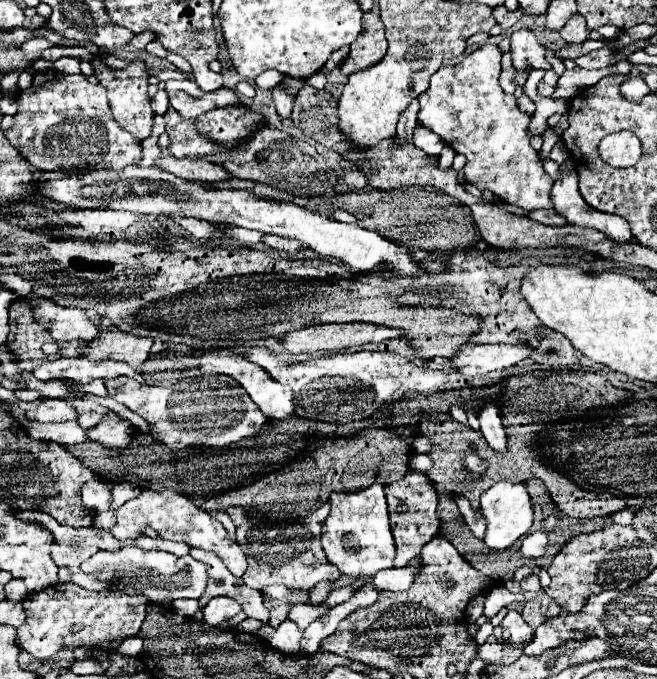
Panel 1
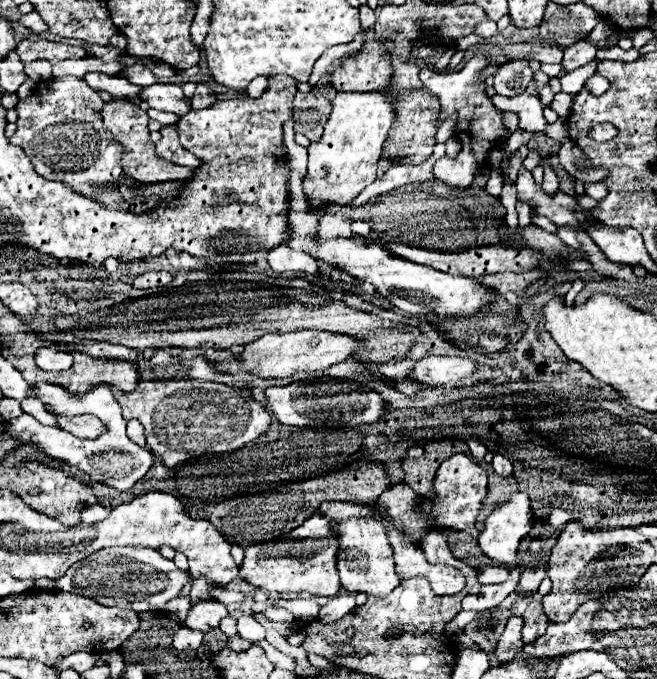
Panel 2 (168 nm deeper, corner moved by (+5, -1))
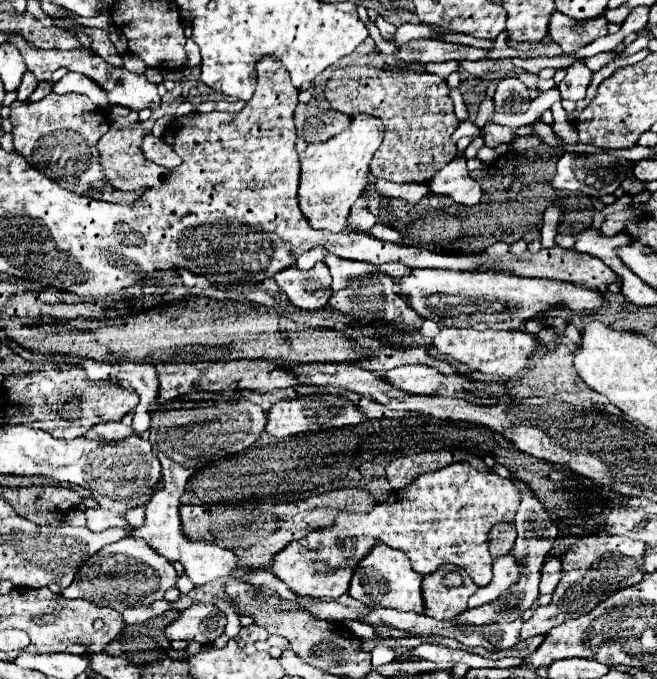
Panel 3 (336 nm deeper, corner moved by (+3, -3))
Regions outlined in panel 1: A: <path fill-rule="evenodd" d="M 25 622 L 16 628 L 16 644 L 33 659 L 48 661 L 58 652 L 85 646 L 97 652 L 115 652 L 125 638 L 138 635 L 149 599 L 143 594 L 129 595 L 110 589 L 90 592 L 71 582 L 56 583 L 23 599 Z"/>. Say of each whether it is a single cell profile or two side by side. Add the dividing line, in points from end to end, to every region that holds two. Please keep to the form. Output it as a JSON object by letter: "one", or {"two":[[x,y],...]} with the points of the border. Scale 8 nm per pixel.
{"A":"one"}

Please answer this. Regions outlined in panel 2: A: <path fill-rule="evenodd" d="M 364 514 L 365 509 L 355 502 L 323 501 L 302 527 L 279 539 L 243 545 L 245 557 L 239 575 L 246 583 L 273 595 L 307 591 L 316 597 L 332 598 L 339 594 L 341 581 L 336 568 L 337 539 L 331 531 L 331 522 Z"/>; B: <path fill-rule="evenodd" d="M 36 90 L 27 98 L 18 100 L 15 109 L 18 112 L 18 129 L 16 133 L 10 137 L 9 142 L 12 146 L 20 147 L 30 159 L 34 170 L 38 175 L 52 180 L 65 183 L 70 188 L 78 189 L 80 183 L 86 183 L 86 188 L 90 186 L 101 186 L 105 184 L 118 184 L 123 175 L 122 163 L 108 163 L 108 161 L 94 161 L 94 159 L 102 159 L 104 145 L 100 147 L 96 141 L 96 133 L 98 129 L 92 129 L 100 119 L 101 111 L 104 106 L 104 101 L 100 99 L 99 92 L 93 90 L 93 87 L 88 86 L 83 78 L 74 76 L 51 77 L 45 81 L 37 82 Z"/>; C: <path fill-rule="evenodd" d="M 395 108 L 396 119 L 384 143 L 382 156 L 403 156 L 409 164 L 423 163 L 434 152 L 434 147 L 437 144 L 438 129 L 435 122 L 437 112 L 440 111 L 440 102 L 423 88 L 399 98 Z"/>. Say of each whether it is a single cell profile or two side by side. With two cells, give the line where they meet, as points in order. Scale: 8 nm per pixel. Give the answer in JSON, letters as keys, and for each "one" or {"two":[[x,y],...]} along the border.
{"A":"one","B":"one","C":"one"}

